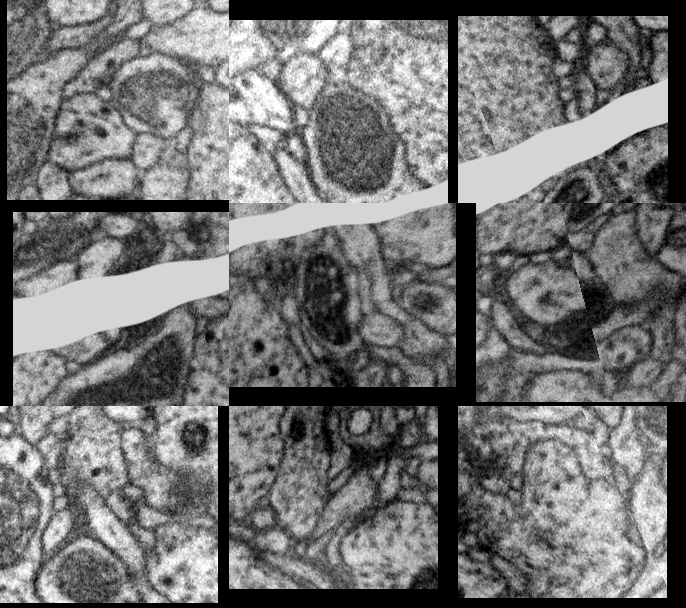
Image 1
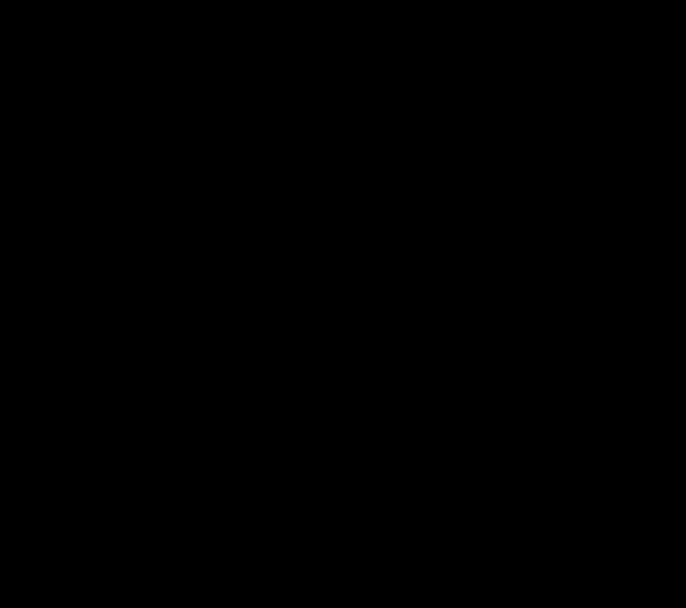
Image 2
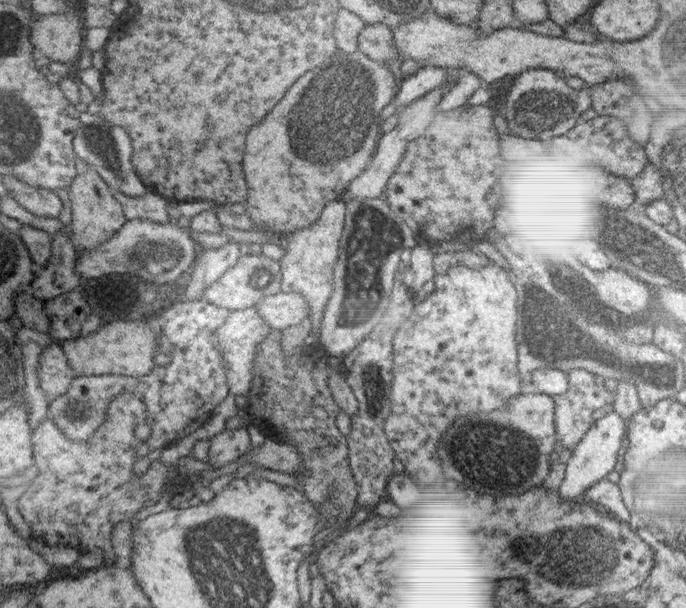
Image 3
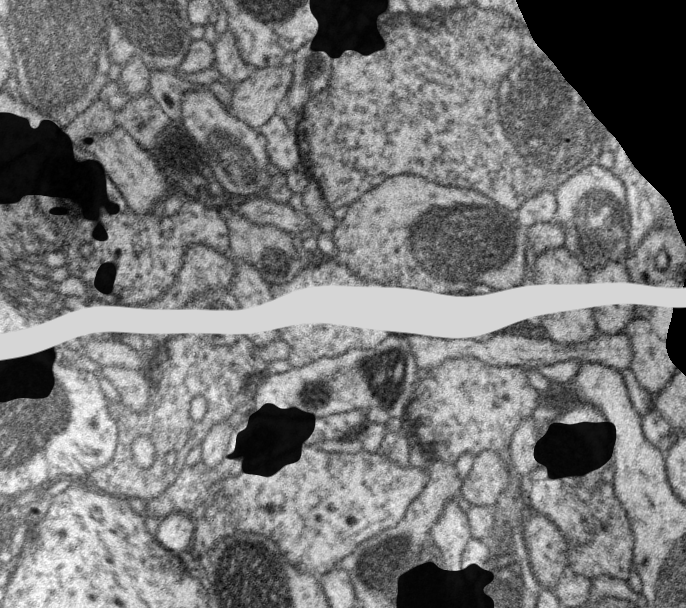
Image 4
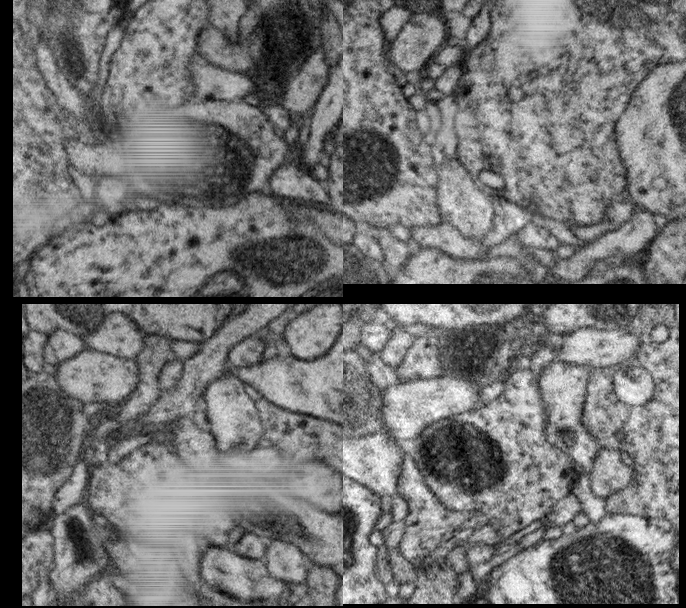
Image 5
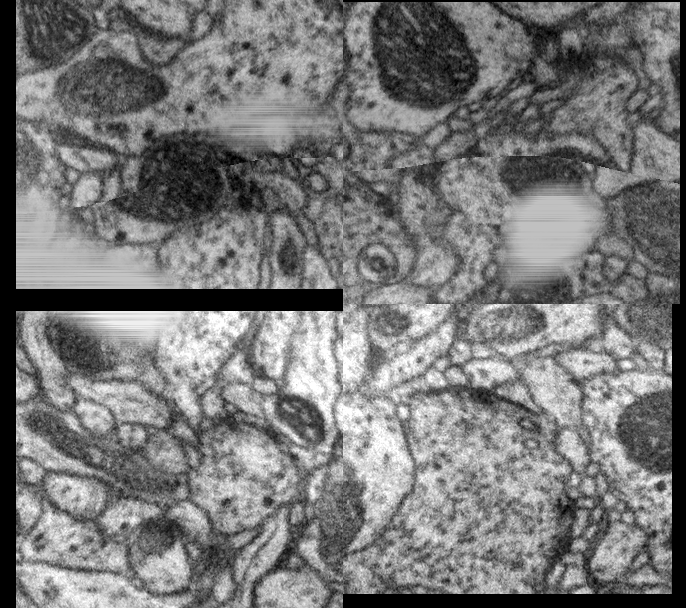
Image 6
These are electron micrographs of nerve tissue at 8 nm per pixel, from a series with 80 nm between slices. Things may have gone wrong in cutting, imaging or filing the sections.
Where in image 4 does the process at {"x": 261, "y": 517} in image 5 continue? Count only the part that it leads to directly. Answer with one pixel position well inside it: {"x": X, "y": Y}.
{"x": 504, "y": 598}

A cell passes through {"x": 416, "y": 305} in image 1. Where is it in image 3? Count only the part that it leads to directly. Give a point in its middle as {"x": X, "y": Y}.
{"x": 254, "y": 277}

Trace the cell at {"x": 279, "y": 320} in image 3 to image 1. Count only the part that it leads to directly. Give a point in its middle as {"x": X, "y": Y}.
{"x": 377, "y": 329}

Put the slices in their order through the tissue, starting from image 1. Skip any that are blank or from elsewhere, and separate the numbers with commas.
1, 3, 4, 6, 5

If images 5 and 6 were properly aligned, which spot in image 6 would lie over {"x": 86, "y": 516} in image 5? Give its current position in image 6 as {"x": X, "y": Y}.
{"x": 304, "y": 452}

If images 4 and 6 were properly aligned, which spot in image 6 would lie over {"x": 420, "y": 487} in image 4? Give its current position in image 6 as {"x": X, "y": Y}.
{"x": 176, "y": 395}

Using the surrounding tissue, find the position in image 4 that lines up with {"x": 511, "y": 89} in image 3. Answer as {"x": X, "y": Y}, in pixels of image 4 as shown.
{"x": 573, "y": 412}

